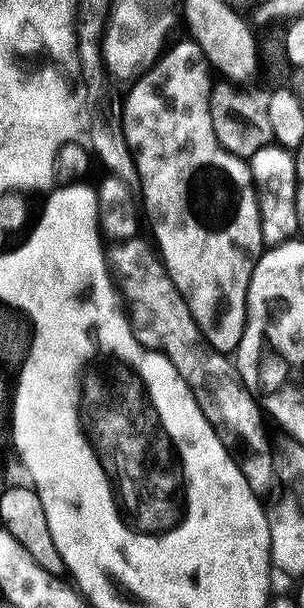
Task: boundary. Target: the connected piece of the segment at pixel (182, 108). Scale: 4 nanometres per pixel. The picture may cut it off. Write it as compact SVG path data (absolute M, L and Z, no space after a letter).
M190 38L183 39L176 45L173 43L144 75L129 87L132 89L129 90L128 97L123 97L122 100L124 137L126 142L132 145L132 155L136 157L136 180L138 185L140 184L138 196L142 201L142 212L145 217L148 215L148 224L152 227L150 236L160 253L160 259L164 261L168 277L174 282L174 286L178 286L198 330L204 335L210 347L225 354L232 354L242 342L244 327L248 321L250 278L254 274L254 266L259 262L260 255L266 250L262 238L262 222L260 221L260 198L256 195L256 183L252 180L249 161L243 156L235 156L226 151L218 142L218 134L214 134L214 126L210 122L210 94L214 83L213 69L202 54L200 47Z

